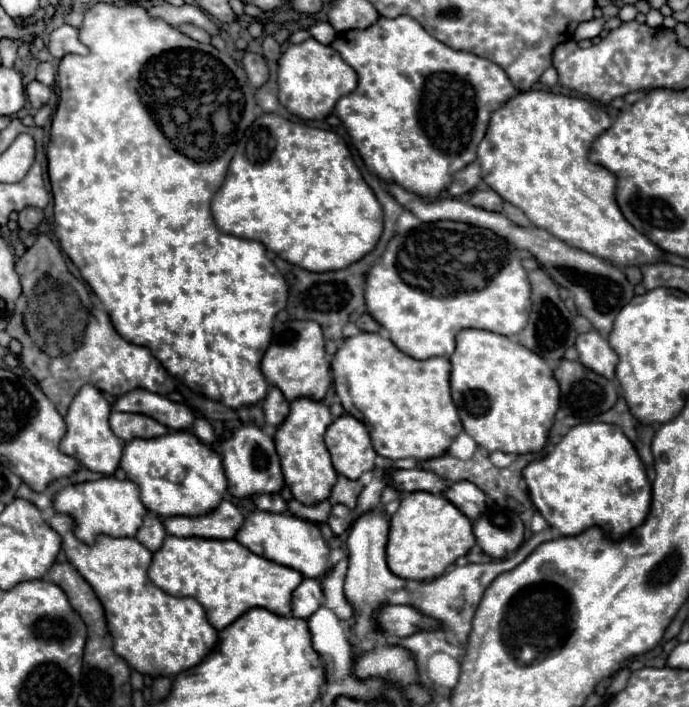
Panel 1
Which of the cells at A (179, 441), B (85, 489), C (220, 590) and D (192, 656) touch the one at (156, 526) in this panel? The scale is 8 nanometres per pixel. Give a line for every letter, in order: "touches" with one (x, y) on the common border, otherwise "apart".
A: touches (155, 514)
B: touches (141, 524)
C: touches (161, 544)
D: touches (143, 545)

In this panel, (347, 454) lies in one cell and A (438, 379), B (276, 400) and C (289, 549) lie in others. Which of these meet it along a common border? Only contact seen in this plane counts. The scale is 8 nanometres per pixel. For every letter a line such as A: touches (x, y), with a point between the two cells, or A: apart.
A: touches (367, 431)
B: apart
C: apart

